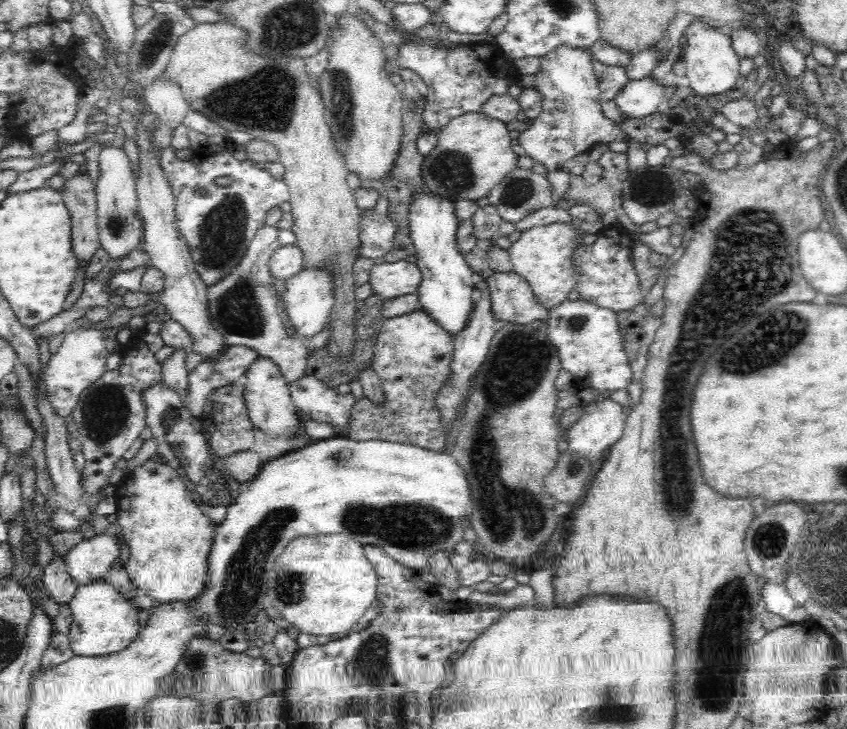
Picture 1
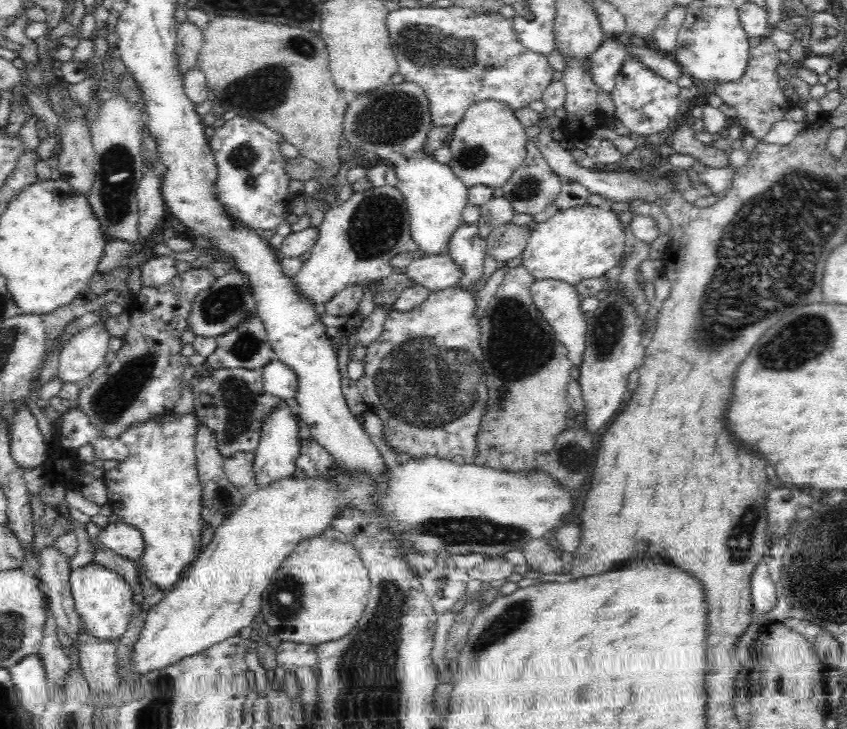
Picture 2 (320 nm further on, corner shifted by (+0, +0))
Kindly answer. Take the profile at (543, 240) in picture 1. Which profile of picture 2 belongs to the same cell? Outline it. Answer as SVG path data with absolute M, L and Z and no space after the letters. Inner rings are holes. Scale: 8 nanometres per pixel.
M578 205L537 224L520 254L521 264L535 280L559 280L576 287L582 280L603 277L610 268L622 263L626 257L624 242L620 219L612 210Z

